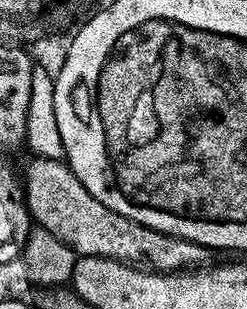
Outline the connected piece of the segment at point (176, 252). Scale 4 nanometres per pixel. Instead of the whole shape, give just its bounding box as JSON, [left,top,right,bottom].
[23,158,209,274]

